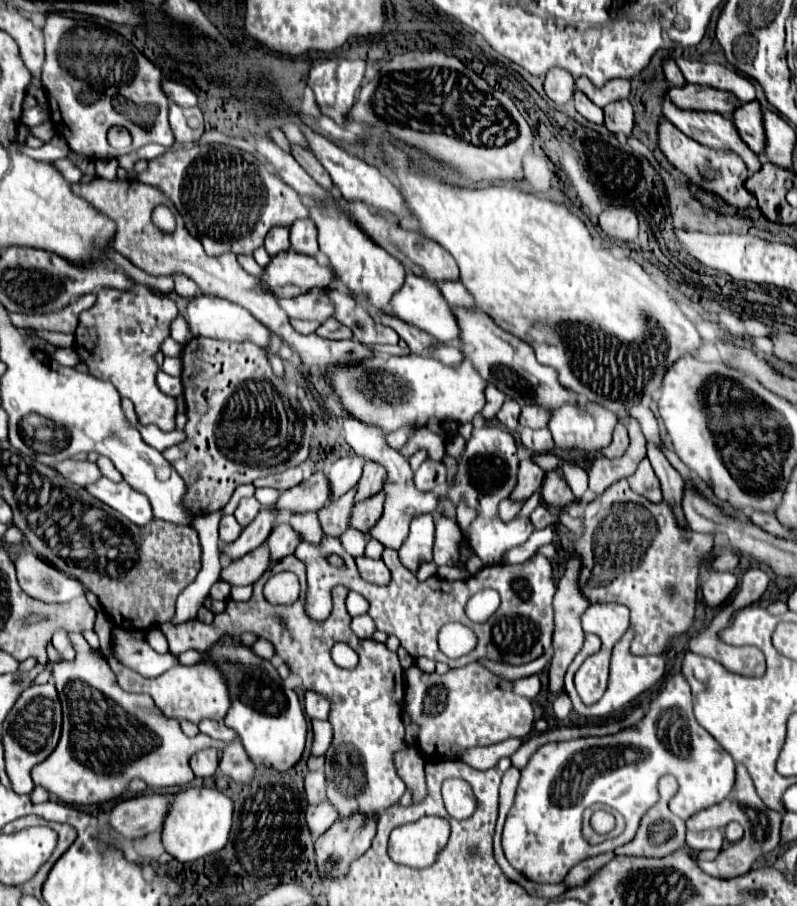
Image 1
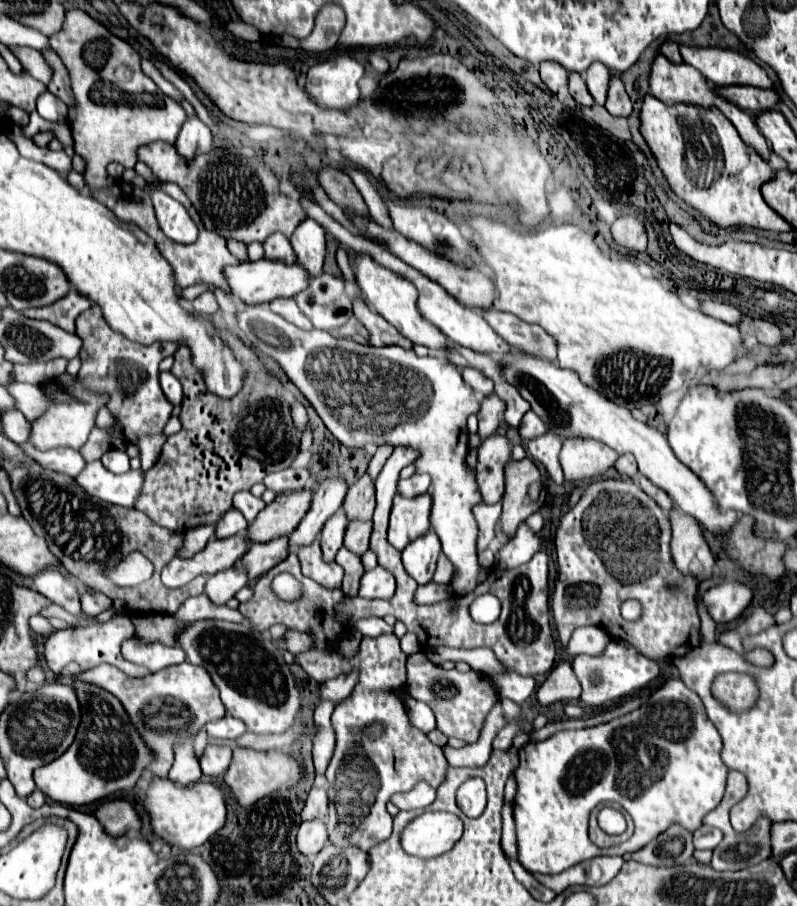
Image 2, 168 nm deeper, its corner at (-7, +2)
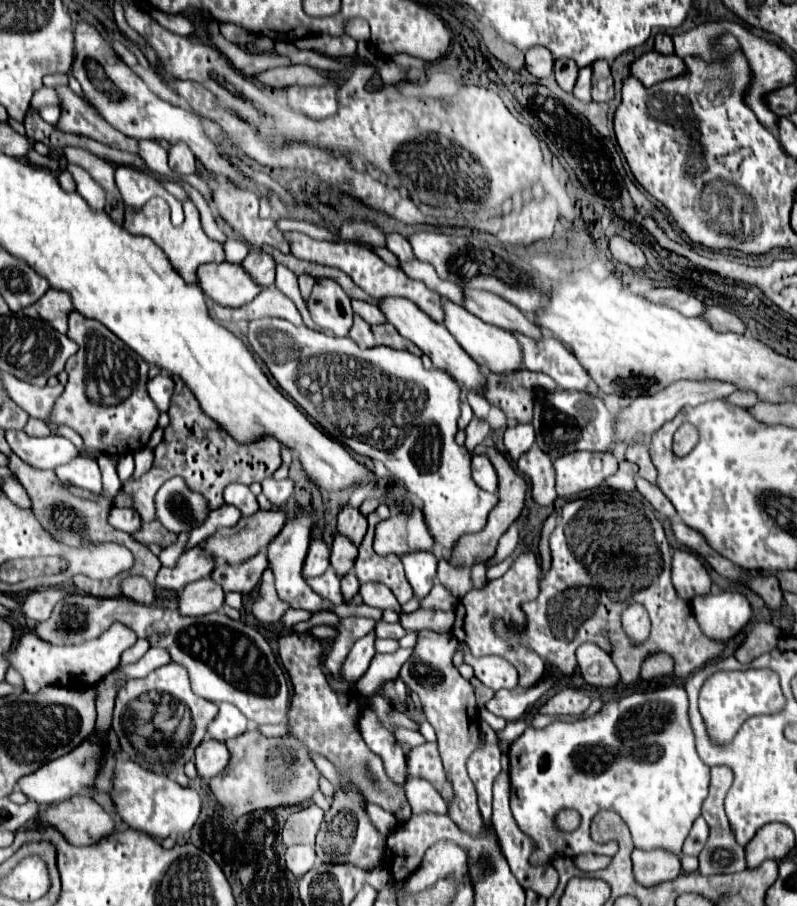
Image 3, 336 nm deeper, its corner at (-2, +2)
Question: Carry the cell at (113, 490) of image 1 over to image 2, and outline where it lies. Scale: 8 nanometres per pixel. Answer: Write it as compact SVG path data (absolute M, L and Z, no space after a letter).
M96 460L90 462L84 472L76 476L76 482L98 500L124 508L134 508L140 496L140 488L144 484L144 470L130 470L116 476L108 472L100 460Z

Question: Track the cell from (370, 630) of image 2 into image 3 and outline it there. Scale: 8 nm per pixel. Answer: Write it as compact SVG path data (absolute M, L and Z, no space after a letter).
M377 622L375 626L375 632L377 632L377 638L393 638L393 640L399 640L407 634L407 630L399 624L399 622L393 622L393 624L387 624L387 622Z

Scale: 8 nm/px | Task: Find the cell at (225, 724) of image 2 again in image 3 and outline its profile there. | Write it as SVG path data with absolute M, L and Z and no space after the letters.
M221 704L217 718L209 724L207 734L213 740L225 742L229 738L235 738L247 730L247 718L235 708L233 704Z

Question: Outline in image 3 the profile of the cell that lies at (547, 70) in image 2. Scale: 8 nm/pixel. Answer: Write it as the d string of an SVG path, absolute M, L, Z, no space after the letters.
M529 48L525 54L525 68L535 76L535 78L545 78L553 72L553 62L555 58L547 48Z

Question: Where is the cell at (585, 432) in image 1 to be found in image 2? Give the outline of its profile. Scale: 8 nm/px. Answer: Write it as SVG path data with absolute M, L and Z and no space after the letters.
M572 438L564 440L560 452L560 464L566 480L584 480L592 476L604 474L610 466L614 466L618 452L612 452L600 440L588 438Z

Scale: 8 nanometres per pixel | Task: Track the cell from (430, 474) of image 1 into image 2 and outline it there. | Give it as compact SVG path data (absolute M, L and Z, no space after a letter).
M414 474L406 480L400 480L396 490L400 490L400 494L404 494L404 496L418 496L418 494L428 492L428 486L430 486L428 474Z

